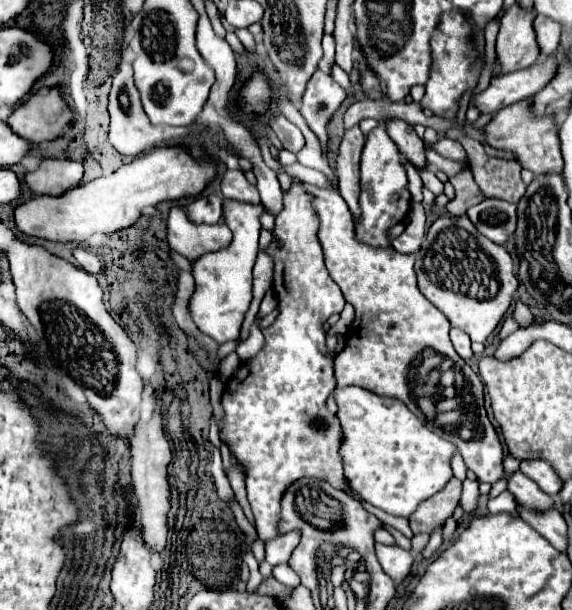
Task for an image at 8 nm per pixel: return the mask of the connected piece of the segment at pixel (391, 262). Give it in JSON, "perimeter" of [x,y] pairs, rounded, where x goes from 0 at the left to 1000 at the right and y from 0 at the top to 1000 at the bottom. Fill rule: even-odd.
{"perimeter":[[[491,139],[486,144],[486,157],[481,159],[479,166],[481,166],[483,180],[488,182],[491,187],[495,187],[514,205],[519,205],[519,208],[523,208],[528,220],[531,221],[535,234],[531,241],[524,246],[524,249],[517,252],[519,264],[528,270],[537,270],[542,275],[549,275],[558,280],[563,280],[570,287],[570,292],[573,292],[573,298],[577,298],[577,308],[552,308],[552,305],[542,305],[542,302],[531,302],[531,305],[535,305],[535,315],[538,315],[538,318],[545,318],[545,338],[549,338],[549,344],[552,344],[552,351],[556,351],[556,361],[559,361],[559,370],[556,370],[556,393],[559,393],[559,403],[563,403],[563,410],[566,410],[566,430],[570,430],[570,439],[573,439],[573,446],[577,446],[577,452],[580,452],[580,459],[584,459],[584,462],[587,462],[587,466],[594,469],[594,475],[598,475],[598,482],[601,482],[601,489],[605,489],[605,495],[612,495],[612,498],[619,502],[619,508],[622,508],[622,521],[619,521],[619,528],[615,528],[615,538],[619,538],[619,544],[626,548],[628,557],[605,557],[605,570],[601,570],[601,577],[594,577],[594,580],[587,584],[587,593],[584,593],[584,610],[587,610],[587,626],[591,626],[591,633],[594,633],[594,636],[598,636],[598,633],[629,633],[629,636],[640,636],[640,639],[647,639],[647,643],[654,643],[654,646],[664,646],[664,649],[685,649],[685,652],[696,652],[696,656],[703,656],[703,659],[706,659],[706,662],[713,666],[713,672],[717,672],[717,675],[724,675],[724,679],[727,679],[727,682],[734,685],[734,692],[738,692],[738,695],[741,695],[741,698],[745,698],[745,702],[748,702],[752,708],[759,708],[759,711],[766,711],[766,715],[773,715],[773,718],[780,718],[783,725],[790,725],[794,731],[801,731],[801,741],[808,744],[808,751],[811,751],[811,757],[815,757],[815,764],[818,764],[818,767],[822,767],[825,774],[832,774],[832,780],[836,780],[836,790],[853,790],[853,793],[864,793],[864,790],[871,790],[871,787],[885,787],[885,793],[888,793],[888,803],[892,803],[892,807],[899,810],[899,816],[902,816],[902,820],[906,820],[909,826],[916,826],[916,830],[923,830],[923,833],[934,833],[934,836],[955,836],[955,833],[962,833],[962,830],[969,830],[969,823],[965,823],[965,816],[962,816],[958,810],[951,810],[951,807],[948,807],[948,803],[944,803],[944,800],[937,797],[937,790],[930,790],[927,784],[920,784],[920,777],[913,777],[913,774],[895,774],[895,777],[885,777],[885,774],[881,774],[881,764],[878,764],[878,754],[881,754],[881,738],[878,738],[878,725],[874,725],[874,715],[867,711],[867,705],[864,705],[864,698],[860,698],[860,692],[853,689],[853,679],[850,679],[850,669],[846,669],[846,630],[843,630],[843,623],[839,623],[839,616],[836,616],[836,613],[832,613],[832,610],[829,610],[829,607],[825,607],[825,603],[822,603],[822,600],[818,600],[818,597],[815,597],[815,593],[811,593],[811,590],[808,590],[808,587],[804,587],[804,584],[797,580],[797,574],[790,570],[790,561],[787,561],[787,554],[783,554],[783,544],[787,544],[787,528],[783,528],[783,525],[776,521],[776,515],[773,515],[773,511],[769,511],[769,508],[766,508],[766,505],[762,505],[762,502],[759,502],[755,495],[748,495],[748,492],[741,489],[741,482],[738,482],[738,479],[731,475],[731,466],[727,466],[727,446],[724,446],[724,426],[727,426],[727,416],[699,416],[699,413],[692,413],[689,407],[668,407],[668,410],[661,410],[661,407],[654,407],[654,403],[640,403],[640,400],[629,400],[629,397],[622,397],[622,393],[619,393],[619,364],[615,364],[615,351],[612,351],[612,344],[608,344],[608,338],[605,338],[605,331],[601,331],[601,325],[594,321],[594,311],[591,311],[591,298],[587,298],[591,292],[587,292],[587,285],[584,285],[584,279],[580,279],[580,275],[575,272],[572,261],[563,256],[559,233],[556,226],[552,225],[551,220],[547,220],[545,215],[542,215],[544,211],[537,205],[533,195],[524,187],[523,180],[498,162],[495,139]],[[776,603],[790,603],[794,610],[797,610],[797,603],[801,603],[801,610],[804,610],[804,613],[797,616],[797,623],[801,623],[801,630],[804,630],[804,633],[797,633],[797,630],[790,626],[790,630],[787,630],[787,633],[780,633],[776,639],[769,636],[769,620],[766,620],[766,616],[769,616],[769,607],[776,607]]]}

